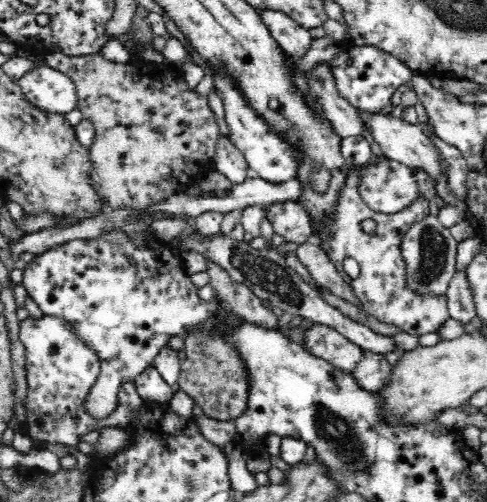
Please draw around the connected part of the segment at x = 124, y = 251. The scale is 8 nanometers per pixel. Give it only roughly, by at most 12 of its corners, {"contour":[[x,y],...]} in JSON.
{"contour":[[123,234],[36,255],[22,284],[102,359],[83,397],[116,413],[123,379],[205,321],[182,258]]}

